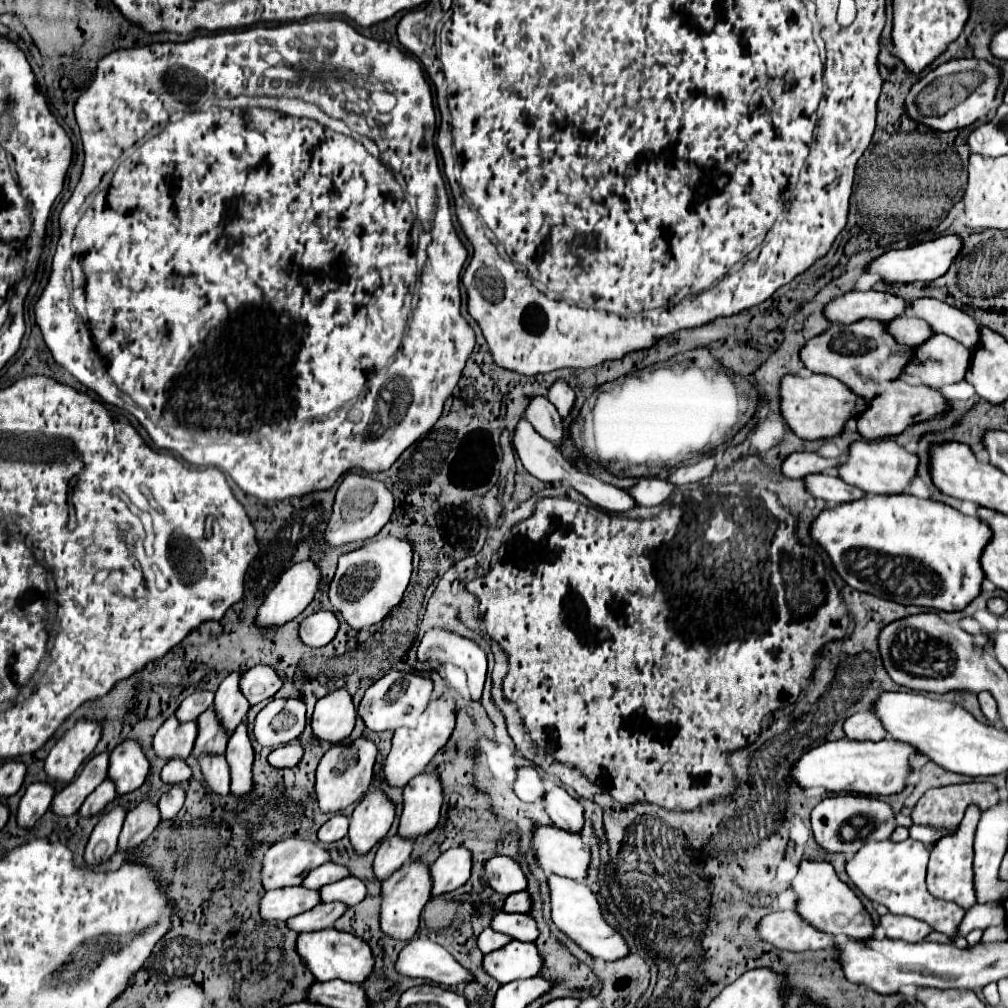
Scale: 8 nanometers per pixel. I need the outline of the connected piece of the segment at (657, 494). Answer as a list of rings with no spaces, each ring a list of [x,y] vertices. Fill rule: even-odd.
[[[646,478],[632,486],[630,494],[634,496],[638,506],[658,506],[672,494],[674,488],[676,486],[668,484],[666,478]]]

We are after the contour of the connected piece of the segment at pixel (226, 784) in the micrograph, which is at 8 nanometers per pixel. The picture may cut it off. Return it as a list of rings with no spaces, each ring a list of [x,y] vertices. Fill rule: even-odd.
[[[202,756],[200,766],[202,766],[206,786],[218,796],[228,796],[228,792],[230,792],[230,770],[226,764],[226,758],[224,756]]]

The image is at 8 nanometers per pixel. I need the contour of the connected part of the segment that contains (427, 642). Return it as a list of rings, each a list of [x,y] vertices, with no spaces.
[[[442,628],[428,630],[418,646],[418,662],[438,662],[440,666],[454,664],[464,668],[470,696],[474,702],[480,702],[486,678],[486,654],[476,642]]]

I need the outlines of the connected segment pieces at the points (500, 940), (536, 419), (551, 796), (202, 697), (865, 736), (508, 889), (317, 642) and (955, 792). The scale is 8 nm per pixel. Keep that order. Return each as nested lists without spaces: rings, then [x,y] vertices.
[[[486,928],[482,930],[482,934],[478,936],[478,948],[482,954],[488,954],[488,952],[494,952],[498,948],[502,948],[504,944],[508,944],[512,938],[506,936],[506,934],[500,934],[500,932],[494,932],[492,928]]]
[[[544,396],[532,398],[530,404],[526,406],[526,420],[536,428],[538,434],[542,434],[554,446],[560,444],[560,440],[564,436],[562,418],[556,412],[556,406],[548,398],[544,398]]]
[[[552,786],[552,790],[544,792],[542,802],[546,806],[546,814],[550,816],[550,820],[556,826],[560,826],[564,830],[580,832],[580,828],[584,824],[582,806],[562,786]]]
[[[198,690],[198,692],[190,694],[190,696],[180,704],[180,708],[174,712],[174,716],[176,716],[180,722],[196,720],[202,712],[206,712],[206,710],[210,708],[212,702],[214,702],[214,692]]]
[[[858,712],[852,714],[844,722],[844,738],[848,740],[884,740],[888,738],[886,730],[880,728],[880,720],[872,712]]]
[[[492,856],[484,864],[480,878],[488,888],[492,888],[504,896],[526,888],[526,876],[520,870],[520,864],[508,856]]]
[[[320,610],[320,612],[304,618],[304,622],[298,628],[298,634],[306,646],[320,648],[320,646],[326,646],[336,636],[336,630],[338,630],[336,614]]]
[[[990,782],[954,784],[948,788],[930,788],[914,806],[914,824],[928,824],[932,828],[958,828],[964,810],[970,804],[980,804],[982,810],[996,804],[990,802],[990,794],[996,796],[996,786]]]

